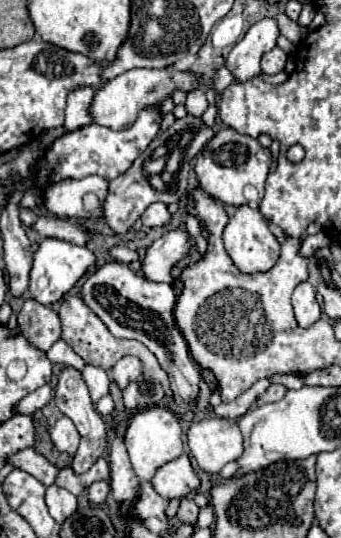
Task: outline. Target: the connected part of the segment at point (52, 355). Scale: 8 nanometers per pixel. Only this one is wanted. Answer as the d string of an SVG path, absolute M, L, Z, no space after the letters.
M62 339L46 353L48 355L48 359L52 361L52 363L66 363L66 365L70 365L70 367L74 367L74 369L78 369L78 371L82 371L84 369L84 359L80 359Z

